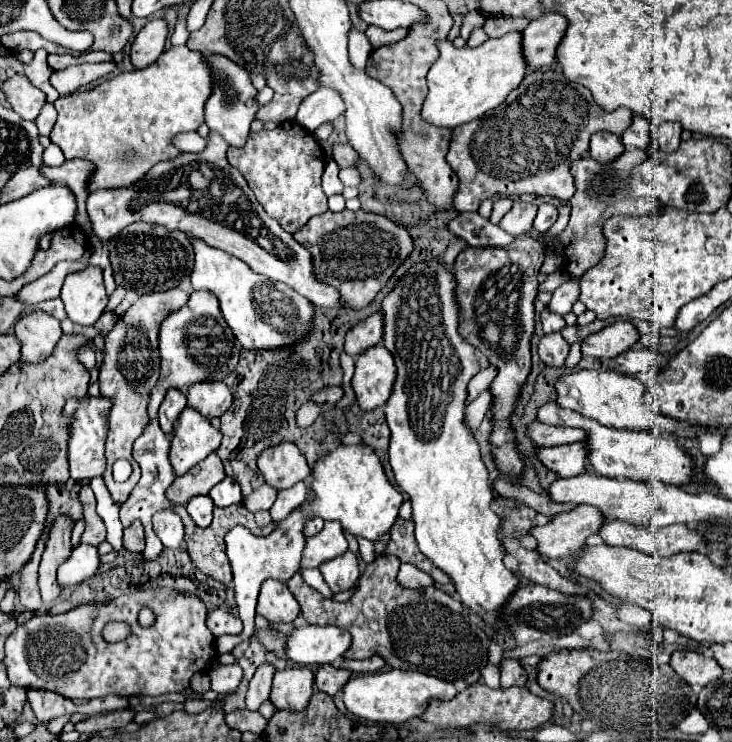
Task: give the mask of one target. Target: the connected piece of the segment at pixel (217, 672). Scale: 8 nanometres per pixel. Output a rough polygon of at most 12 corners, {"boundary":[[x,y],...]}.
{"boundary":[[220,664],[210,672],[210,688],[228,694],[238,688],[242,668]]}

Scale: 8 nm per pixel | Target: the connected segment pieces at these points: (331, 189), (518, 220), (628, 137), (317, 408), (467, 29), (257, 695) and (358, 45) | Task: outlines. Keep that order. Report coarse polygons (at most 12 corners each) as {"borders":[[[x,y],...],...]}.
{"borders":[[[326,162],[322,188],[326,196],[342,194],[344,184],[338,178],[338,164]],[[514,200],[500,228],[512,236],[532,228],[536,206]],[[632,118],[630,128],[622,134],[628,148],[648,148],[648,120]],[[304,403],[297,411],[297,424],[307,428],[333,406]],[[480,10],[464,16],[460,36],[468,42],[472,30],[486,22]],[[262,664],[250,680],[246,708],[268,700],[274,666]],[[352,28],[350,60],[364,68],[372,44],[366,34]]]}

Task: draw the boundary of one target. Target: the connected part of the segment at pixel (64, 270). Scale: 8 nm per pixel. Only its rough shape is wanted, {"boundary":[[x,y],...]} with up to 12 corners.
{"boundary":[[60,262],[18,292],[24,304],[58,298],[64,278],[82,262]]}

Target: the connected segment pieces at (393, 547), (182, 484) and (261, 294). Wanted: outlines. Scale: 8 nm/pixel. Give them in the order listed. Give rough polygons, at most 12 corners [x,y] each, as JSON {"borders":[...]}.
{"borders":[[[396,520],[384,554],[398,556],[448,584],[448,574],[436,568],[418,550],[414,524]],[[212,454],[168,488],[172,504],[208,494],[226,474]],[[194,238],[192,286],[242,348],[290,348],[314,306]]]}

